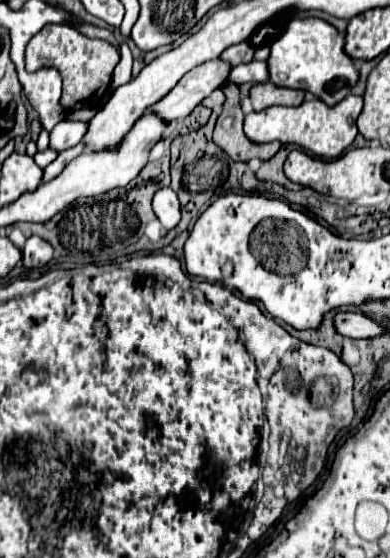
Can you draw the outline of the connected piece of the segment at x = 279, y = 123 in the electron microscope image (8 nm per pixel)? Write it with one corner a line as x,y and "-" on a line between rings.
349,95
333,107
325,105
321,99
303,101
299,107
267,107
263,111
251,111
245,115
245,135
255,143
293,143
303,149
309,149
319,157
337,159
357,137
355,119
361,109
363,97
359,95

